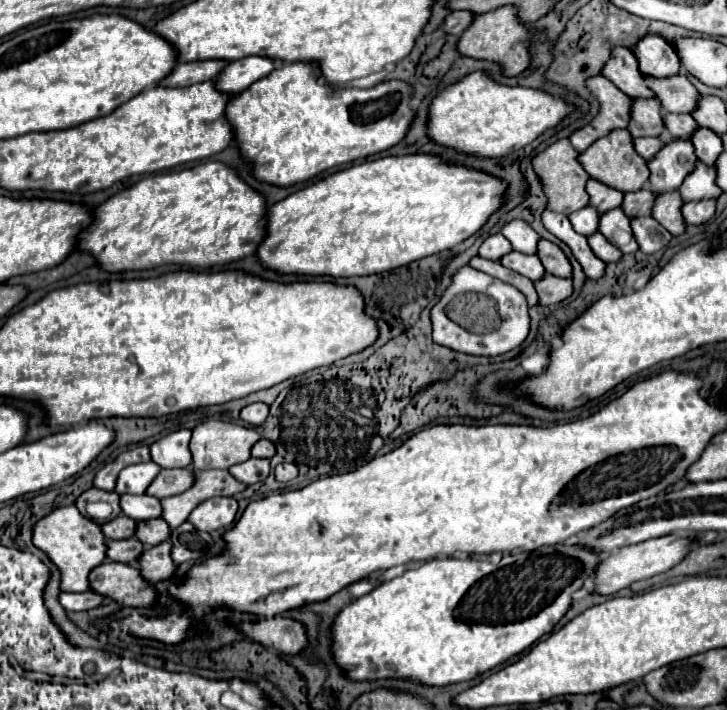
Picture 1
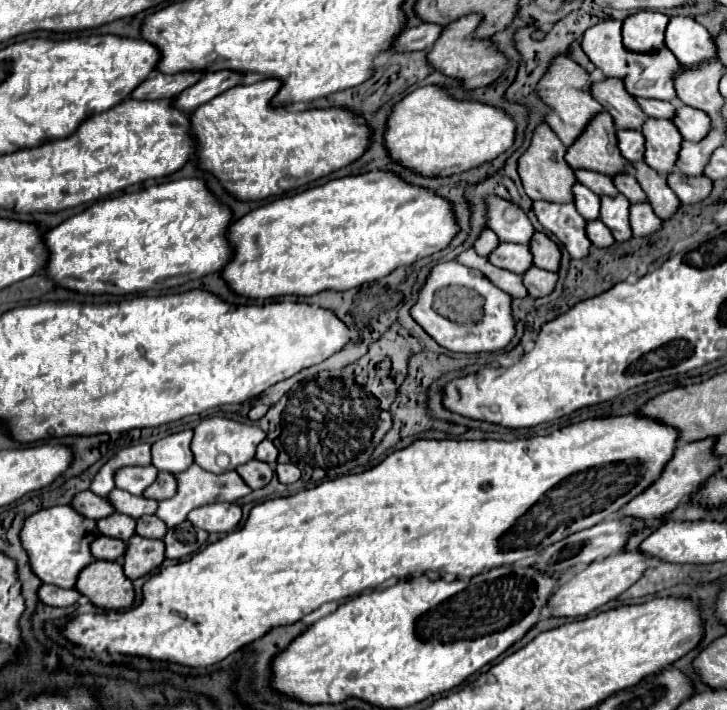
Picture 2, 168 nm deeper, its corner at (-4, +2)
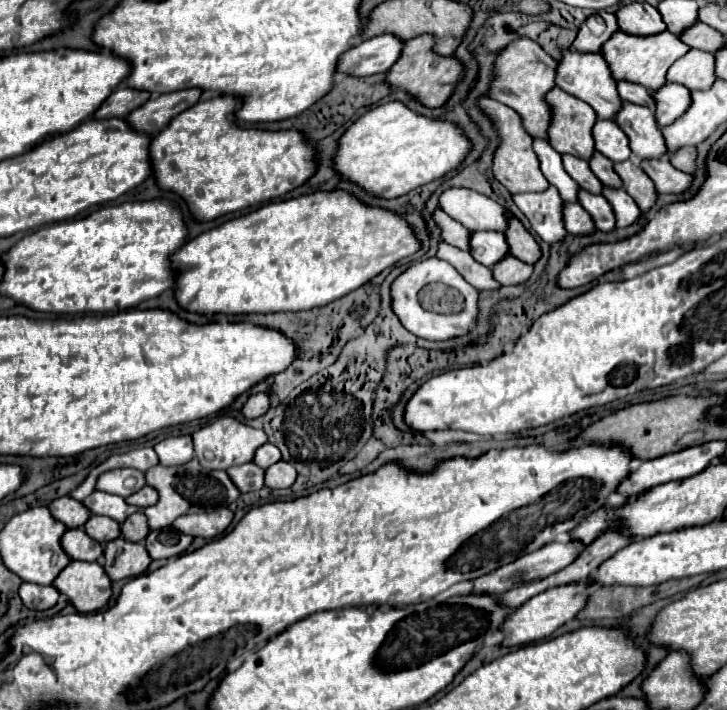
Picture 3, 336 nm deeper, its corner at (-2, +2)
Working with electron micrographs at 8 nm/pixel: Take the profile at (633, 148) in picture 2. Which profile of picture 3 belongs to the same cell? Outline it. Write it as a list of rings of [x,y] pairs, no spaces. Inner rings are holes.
[[[602,119],[596,121],[592,127],[592,137],[594,137],[594,147],[602,155],[606,155],[610,161],[626,161],[630,157],[630,147],[626,133],[616,127],[612,119]]]

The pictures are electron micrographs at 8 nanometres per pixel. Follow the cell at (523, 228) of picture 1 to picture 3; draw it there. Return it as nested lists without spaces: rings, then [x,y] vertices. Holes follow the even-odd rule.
[[[446,189],[438,197],[438,205],[466,229],[502,231],[502,227],[506,227],[506,209],[494,199],[484,197],[472,189]]]

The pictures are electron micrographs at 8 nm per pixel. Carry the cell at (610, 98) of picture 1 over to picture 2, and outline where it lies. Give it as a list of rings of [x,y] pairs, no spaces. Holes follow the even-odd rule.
[[[568,57],[554,59],[552,65],[554,67],[548,69],[548,73],[544,75],[544,79],[538,83],[536,91],[552,107],[552,113],[546,115],[548,125],[556,131],[556,135],[560,137],[560,141],[566,147],[570,147],[584,133],[584,129],[588,127],[588,123],[592,121],[592,117],[596,117],[598,113],[602,113],[604,107],[602,107],[600,101],[594,99],[594,95],[592,95],[594,77],[582,65],[574,63]]]

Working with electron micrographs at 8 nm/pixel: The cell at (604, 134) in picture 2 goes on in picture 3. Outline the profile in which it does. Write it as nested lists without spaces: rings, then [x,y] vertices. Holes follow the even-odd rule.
[[[558,87],[548,91],[544,99],[552,113],[548,127],[550,145],[558,153],[570,153],[588,161],[594,153],[594,141],[590,135],[596,123],[594,109]]]

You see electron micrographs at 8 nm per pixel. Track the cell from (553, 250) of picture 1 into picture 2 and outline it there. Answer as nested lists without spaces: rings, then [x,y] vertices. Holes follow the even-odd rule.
[[[534,233],[530,241],[530,251],[534,255],[534,265],[552,273],[558,273],[560,269],[560,247],[544,233]]]

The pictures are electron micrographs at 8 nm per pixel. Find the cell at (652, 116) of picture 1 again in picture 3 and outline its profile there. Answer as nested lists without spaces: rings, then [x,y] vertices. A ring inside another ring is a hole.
[[[562,49],[562,57],[556,65],[554,83],[566,93],[586,101],[598,113],[600,119],[614,119],[614,115],[618,113],[618,107],[622,105],[622,99],[616,91],[616,81],[610,77],[606,61],[598,53],[580,53],[574,49]]]

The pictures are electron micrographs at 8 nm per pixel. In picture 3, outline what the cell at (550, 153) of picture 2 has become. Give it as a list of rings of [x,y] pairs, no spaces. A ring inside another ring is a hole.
[[[480,97],[476,101],[476,105],[480,107],[480,111],[492,119],[494,127],[496,127],[496,135],[500,139],[498,149],[494,151],[494,159],[492,159],[492,173],[494,179],[504,185],[510,193],[520,193],[520,191],[544,191],[550,183],[546,181],[546,177],[542,175],[540,167],[538,167],[538,157],[532,151],[532,137],[526,133],[526,129],[522,127],[522,121],[518,119],[518,113],[494,99],[488,97]]]

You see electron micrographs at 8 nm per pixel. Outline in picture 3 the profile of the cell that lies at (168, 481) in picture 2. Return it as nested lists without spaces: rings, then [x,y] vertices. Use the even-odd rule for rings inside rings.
[[[142,487],[138,493],[126,497],[126,503],[130,505],[136,505],[140,509],[146,509],[150,505],[154,505],[158,501],[158,493],[152,489],[152,487]]]

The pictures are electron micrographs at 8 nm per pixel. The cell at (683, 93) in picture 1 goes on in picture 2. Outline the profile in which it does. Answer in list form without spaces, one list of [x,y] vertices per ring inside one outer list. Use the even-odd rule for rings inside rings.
[[[668,49],[660,51],[660,55],[630,53],[628,67],[630,73],[624,85],[634,97],[676,103],[674,79],[680,73],[680,63],[676,63],[676,57]]]

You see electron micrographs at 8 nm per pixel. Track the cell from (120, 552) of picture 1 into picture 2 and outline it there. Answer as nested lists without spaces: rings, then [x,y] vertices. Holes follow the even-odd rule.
[[[98,537],[96,543],[92,543],[92,553],[96,559],[106,559],[106,561],[122,561],[124,551],[126,551],[126,541],[122,539],[112,539],[112,537]]]

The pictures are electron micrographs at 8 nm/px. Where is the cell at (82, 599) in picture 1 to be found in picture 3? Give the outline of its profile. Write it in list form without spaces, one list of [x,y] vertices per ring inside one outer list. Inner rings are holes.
[[[22,583],[18,589],[18,595],[20,595],[24,607],[44,611],[44,609],[50,609],[56,605],[60,593],[52,585],[38,587],[36,583]]]

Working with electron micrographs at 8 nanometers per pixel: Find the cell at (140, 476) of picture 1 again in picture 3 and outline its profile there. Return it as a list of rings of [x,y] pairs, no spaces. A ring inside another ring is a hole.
[[[114,469],[108,473],[102,473],[96,481],[96,489],[110,493],[110,495],[120,495],[128,497],[144,487],[144,473],[136,469]]]

